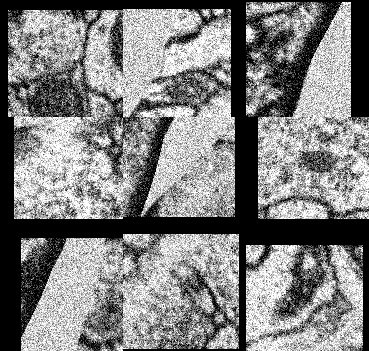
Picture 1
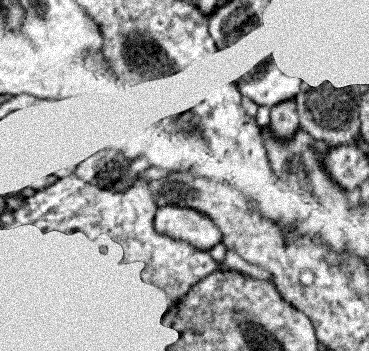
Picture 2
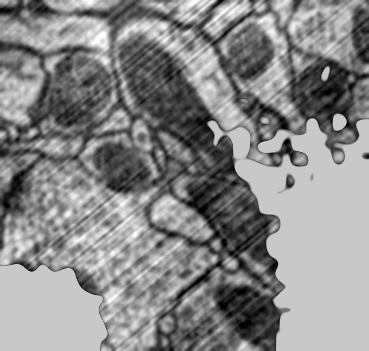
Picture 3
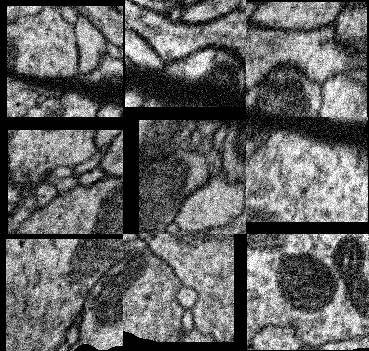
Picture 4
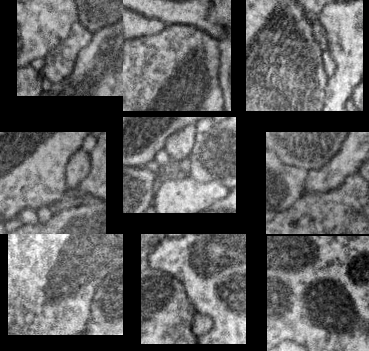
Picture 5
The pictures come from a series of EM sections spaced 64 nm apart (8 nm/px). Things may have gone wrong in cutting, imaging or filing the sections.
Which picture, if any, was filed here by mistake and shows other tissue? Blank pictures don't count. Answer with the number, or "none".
none

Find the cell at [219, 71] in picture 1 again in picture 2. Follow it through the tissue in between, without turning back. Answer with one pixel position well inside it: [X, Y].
[150, 175]

